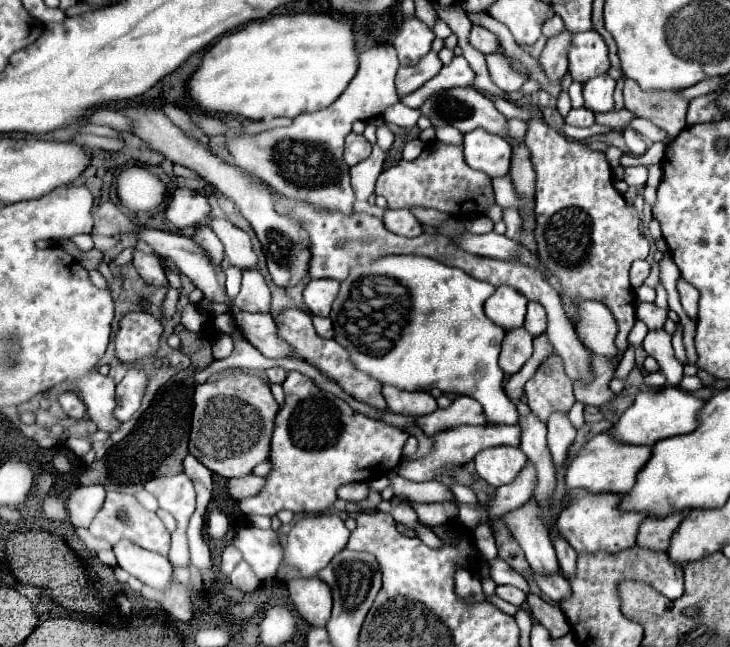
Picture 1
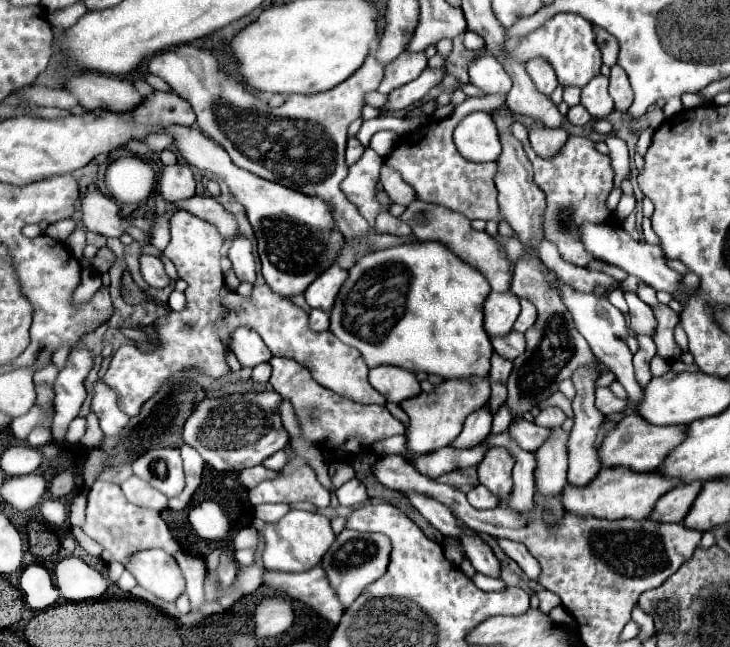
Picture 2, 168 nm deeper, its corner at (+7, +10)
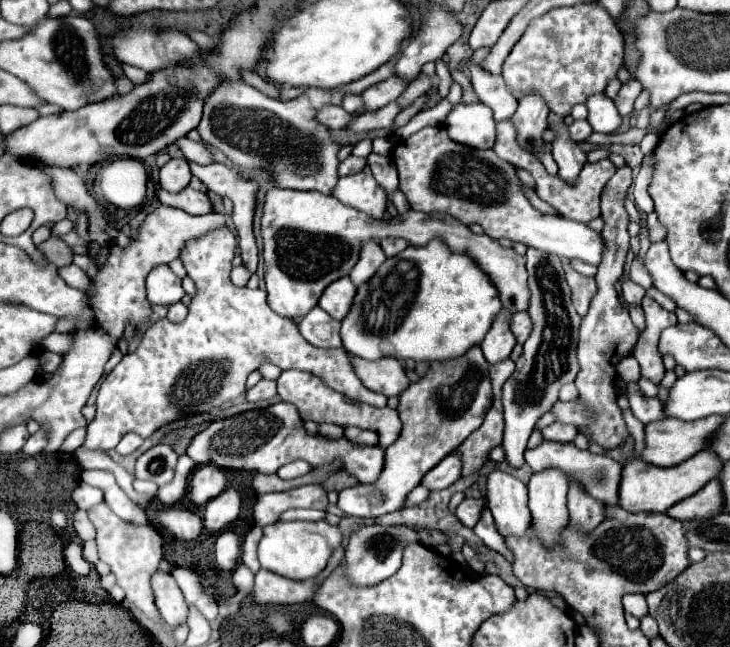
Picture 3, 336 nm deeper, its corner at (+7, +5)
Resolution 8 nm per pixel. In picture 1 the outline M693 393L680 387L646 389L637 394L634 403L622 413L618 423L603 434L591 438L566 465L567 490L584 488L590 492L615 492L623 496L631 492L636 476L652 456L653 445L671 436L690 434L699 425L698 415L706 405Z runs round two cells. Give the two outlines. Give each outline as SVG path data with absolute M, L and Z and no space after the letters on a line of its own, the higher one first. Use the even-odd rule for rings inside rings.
M664 386L663 389L646 389L637 394L634 403L622 413L618 423L607 430L619 442L653 446L671 436L690 434L699 425L698 415L706 405L693 393L681 390L680 387Z
M608 431L591 438L581 451L569 459L566 465L565 485L567 490L584 488L590 492L615 492L623 496L631 492L636 476L652 456L653 446L619 442Z

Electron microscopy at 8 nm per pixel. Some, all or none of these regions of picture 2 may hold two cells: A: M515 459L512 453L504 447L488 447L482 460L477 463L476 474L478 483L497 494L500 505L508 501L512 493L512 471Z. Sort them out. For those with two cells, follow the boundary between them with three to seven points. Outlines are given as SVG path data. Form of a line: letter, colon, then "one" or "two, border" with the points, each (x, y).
A: one

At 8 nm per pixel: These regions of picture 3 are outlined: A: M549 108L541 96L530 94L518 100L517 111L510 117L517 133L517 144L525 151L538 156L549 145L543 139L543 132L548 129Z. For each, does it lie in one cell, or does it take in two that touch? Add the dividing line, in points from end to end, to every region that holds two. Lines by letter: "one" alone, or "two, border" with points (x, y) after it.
A: one

